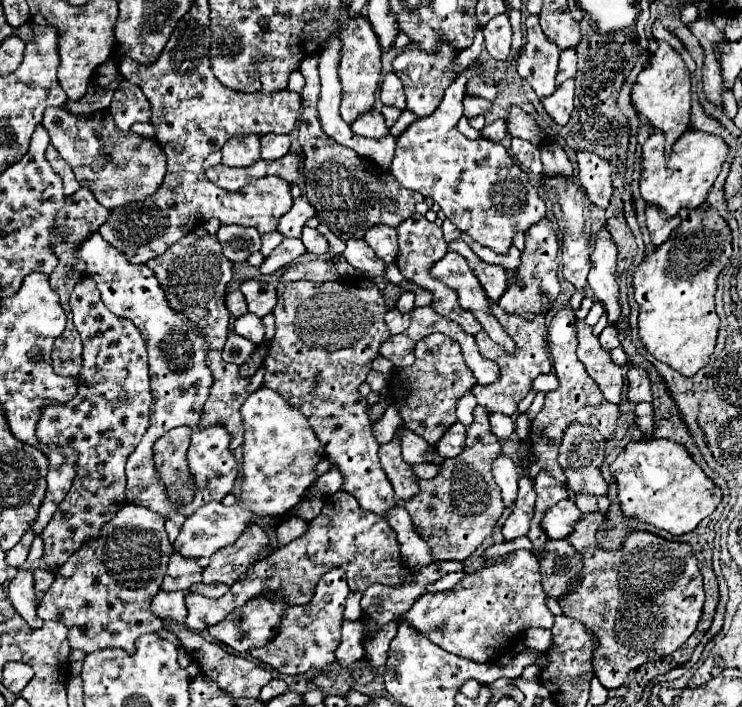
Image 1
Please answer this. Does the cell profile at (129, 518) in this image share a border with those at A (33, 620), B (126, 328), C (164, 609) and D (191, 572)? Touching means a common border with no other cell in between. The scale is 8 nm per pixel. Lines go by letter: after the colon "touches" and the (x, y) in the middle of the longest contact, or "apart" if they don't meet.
A: touches (37, 609)
B: touches (95, 537)
C: touches (153, 613)
D: touches (165, 571)

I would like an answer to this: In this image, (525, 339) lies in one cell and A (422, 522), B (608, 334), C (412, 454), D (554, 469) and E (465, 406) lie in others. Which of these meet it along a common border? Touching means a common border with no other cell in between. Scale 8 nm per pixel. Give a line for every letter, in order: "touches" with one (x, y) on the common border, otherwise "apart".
A: touches (484, 407)
B: apart
C: apart
D: touches (549, 348)
E: touches (474, 397)

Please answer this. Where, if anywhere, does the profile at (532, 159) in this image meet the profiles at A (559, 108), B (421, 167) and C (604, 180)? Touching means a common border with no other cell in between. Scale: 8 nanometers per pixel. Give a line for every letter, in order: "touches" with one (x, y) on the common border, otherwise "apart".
A: apart
B: touches (519, 165)
C: apart

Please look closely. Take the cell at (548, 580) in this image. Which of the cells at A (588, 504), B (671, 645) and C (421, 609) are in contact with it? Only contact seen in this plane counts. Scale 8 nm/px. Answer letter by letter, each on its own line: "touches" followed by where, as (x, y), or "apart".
A: apart
B: touches (581, 567)
C: touches (540, 576)

